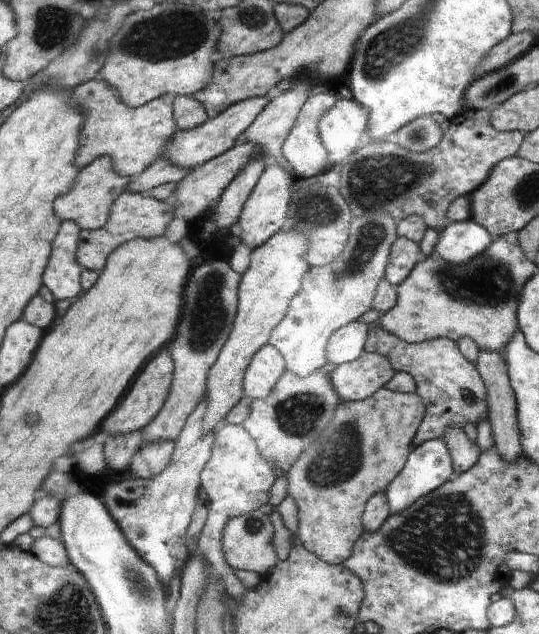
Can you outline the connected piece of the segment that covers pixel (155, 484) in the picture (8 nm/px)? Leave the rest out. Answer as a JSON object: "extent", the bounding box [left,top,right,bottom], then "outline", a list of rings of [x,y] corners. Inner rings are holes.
{"extent":[100,394,218,586],"outline":[[[209,394],[202,398],[201,404],[191,413],[190,421],[176,442],[177,450],[173,456],[171,466],[161,474],[153,475],[147,480],[127,480],[119,482],[109,488],[109,492],[100,492],[107,508],[120,524],[129,542],[135,546],[137,552],[159,570],[161,582],[171,586],[177,576],[183,576],[189,567],[190,547],[189,526],[191,514],[197,504],[197,490],[199,490],[199,476],[206,462],[209,462],[215,444],[215,433],[218,429],[207,430],[205,420],[207,414]],[[119,500],[121,500],[121,514],[119,514]]]}

